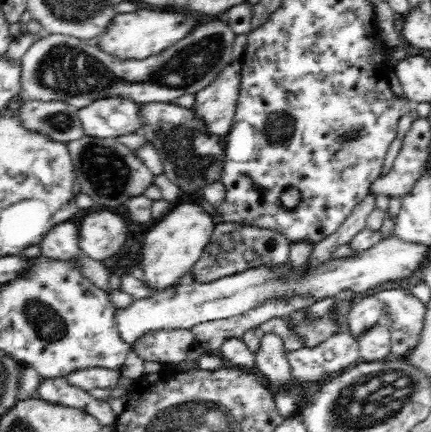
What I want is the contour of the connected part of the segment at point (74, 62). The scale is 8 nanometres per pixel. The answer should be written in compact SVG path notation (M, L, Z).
M220 17L211 23L199 24L185 39L156 55L116 61L114 56L83 40L48 33L21 57L23 99L60 101L77 109L110 95L119 95L142 104L175 102L186 93L198 93L208 87L234 61L232 44L236 38L228 21Z

